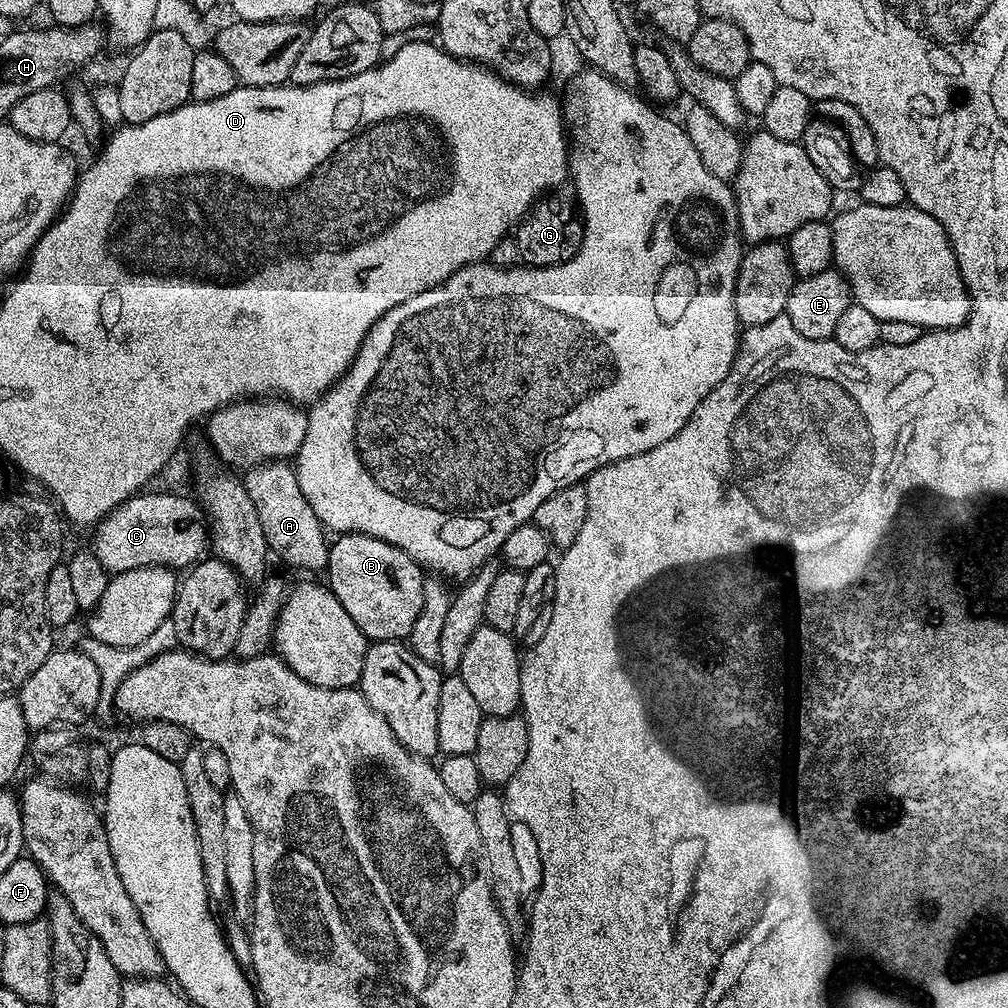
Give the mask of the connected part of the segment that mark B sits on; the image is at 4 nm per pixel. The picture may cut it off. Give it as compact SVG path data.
M346 532L337 535L328 549L328 567L326 569L326 587L342 602L346 614L354 618L358 630L367 636L369 641L398 640L411 637L414 622L418 622L422 602L424 601L425 569L417 564L410 554L406 554L398 546L385 540L368 536L365 532Z

